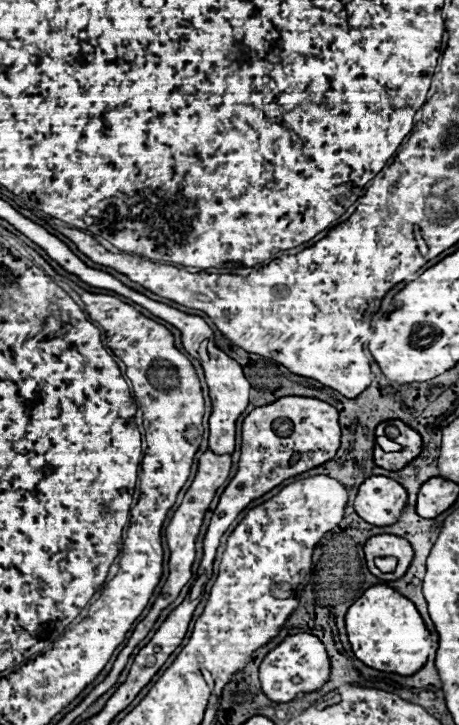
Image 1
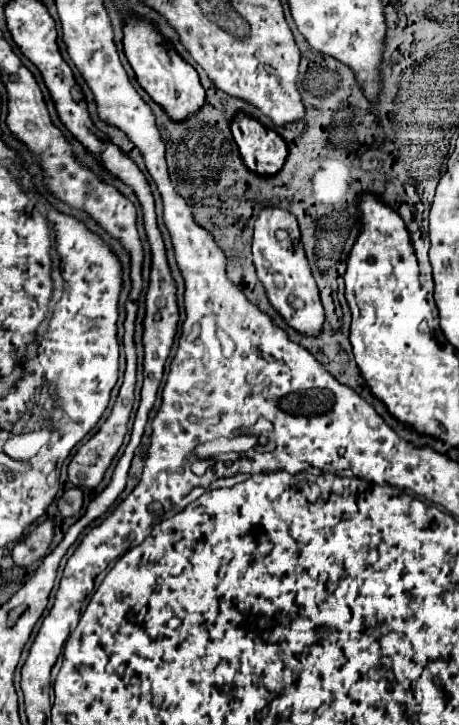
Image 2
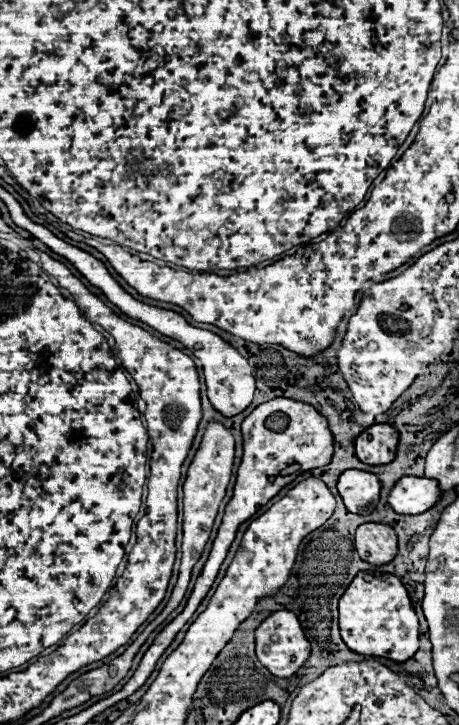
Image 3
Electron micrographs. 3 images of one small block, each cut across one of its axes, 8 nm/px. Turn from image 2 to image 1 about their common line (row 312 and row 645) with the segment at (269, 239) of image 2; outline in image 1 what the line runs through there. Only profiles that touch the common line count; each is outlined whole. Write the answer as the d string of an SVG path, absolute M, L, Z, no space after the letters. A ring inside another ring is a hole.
M294 634L288 636L280 646L276 646L260 664L260 682L262 692L276 704L292 702L300 692L316 692L320 690L332 676L330 660L324 644L312 634Z

